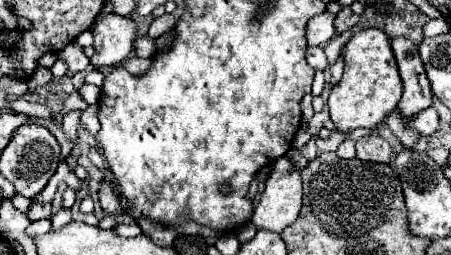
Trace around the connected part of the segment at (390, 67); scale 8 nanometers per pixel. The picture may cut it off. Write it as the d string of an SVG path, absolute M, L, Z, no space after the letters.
M378 28L360 30L348 40L346 46L342 46L340 56L344 58L344 74L328 96L330 118L340 132L350 132L356 128L376 128L390 112L396 110L402 94L402 80L398 74L394 52L390 48L390 38Z

